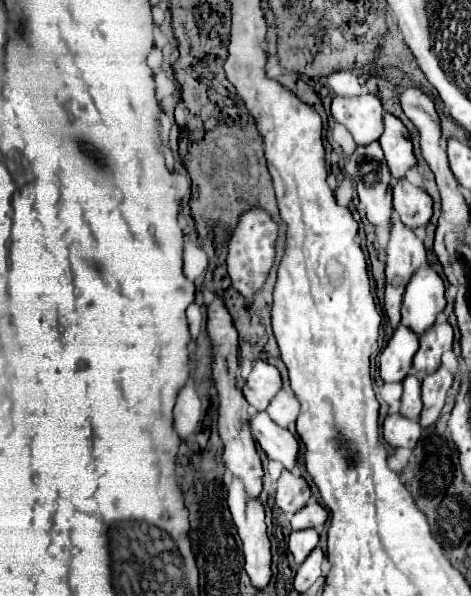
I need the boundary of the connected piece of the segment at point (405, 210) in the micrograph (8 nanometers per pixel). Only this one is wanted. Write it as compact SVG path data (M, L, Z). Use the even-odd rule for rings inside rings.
M399 180L393 186L393 206L401 222L413 230L427 226L433 216L431 196L425 190L409 184L407 180Z

